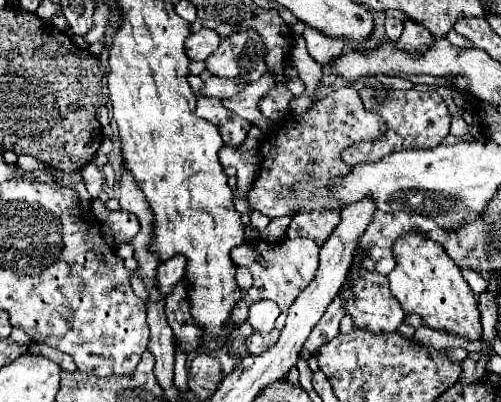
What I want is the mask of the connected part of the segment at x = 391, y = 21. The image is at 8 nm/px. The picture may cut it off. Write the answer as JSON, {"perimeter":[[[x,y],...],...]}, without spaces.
{"perimeter":[[[386,18],[386,36],[388,38],[398,40],[400,34],[402,34],[402,28],[404,28],[402,20],[398,20],[398,18]]]}

